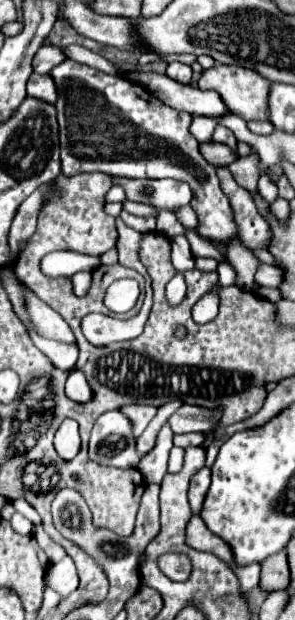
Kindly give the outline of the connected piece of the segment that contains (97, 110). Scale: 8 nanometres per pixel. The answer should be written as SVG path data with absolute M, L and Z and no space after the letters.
M63 60L49 72L49 76L53 78L59 94L55 108L61 140L61 172L65 176L75 176L81 172L103 172L125 178L179 178L193 190L191 208L199 218L199 236L213 238L221 244L235 236L237 228L233 222L229 198L221 192L215 168L201 156L199 142L189 134L189 124L193 120L191 114L161 104L159 100L151 98L145 88L131 84L123 76L111 76L75 60Z

